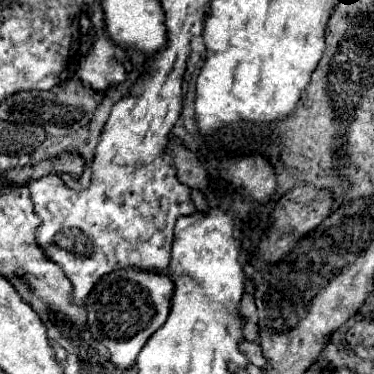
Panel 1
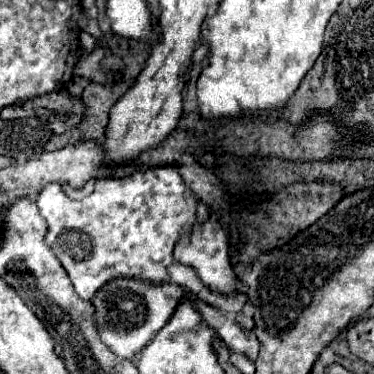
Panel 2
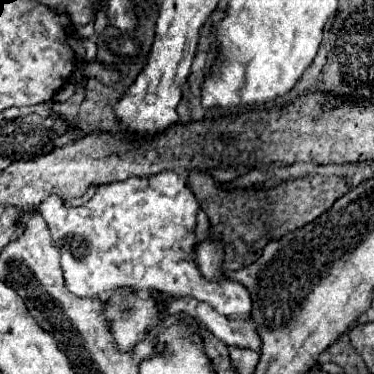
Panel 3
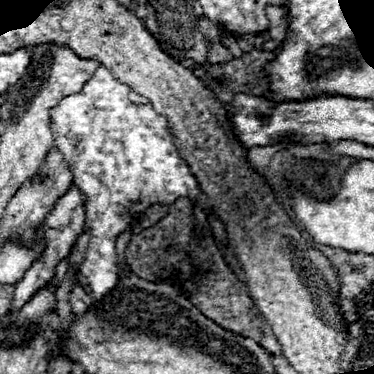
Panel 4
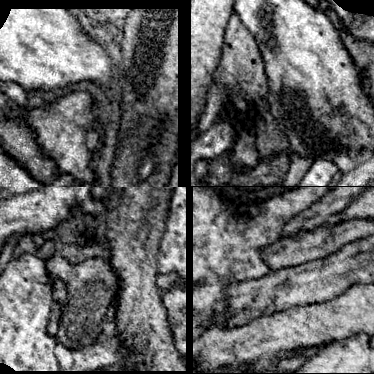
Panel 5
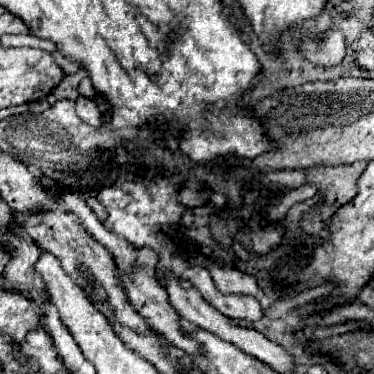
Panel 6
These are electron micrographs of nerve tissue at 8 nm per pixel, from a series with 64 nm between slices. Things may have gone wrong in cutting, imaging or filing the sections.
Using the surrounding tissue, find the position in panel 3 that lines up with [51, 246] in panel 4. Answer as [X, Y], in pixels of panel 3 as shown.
[190, 335]

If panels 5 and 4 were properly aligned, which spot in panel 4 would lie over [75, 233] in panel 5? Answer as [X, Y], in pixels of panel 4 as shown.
[235, 77]

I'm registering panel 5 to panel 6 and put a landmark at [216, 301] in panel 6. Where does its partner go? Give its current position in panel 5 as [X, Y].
[310, 199]

